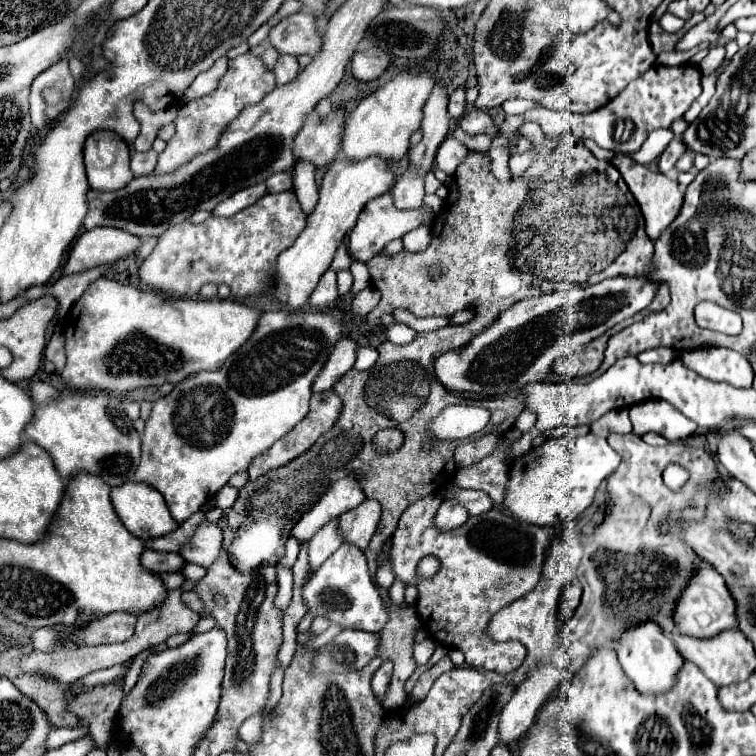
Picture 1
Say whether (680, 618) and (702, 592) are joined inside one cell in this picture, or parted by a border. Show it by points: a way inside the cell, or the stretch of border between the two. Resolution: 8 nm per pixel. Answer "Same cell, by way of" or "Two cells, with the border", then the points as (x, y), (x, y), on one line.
Same cell, by way of (687, 602)

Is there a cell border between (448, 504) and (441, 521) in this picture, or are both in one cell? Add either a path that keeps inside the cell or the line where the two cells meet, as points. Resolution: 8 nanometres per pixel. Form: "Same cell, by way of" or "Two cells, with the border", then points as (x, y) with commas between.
Same cell, by way of (446, 513)

